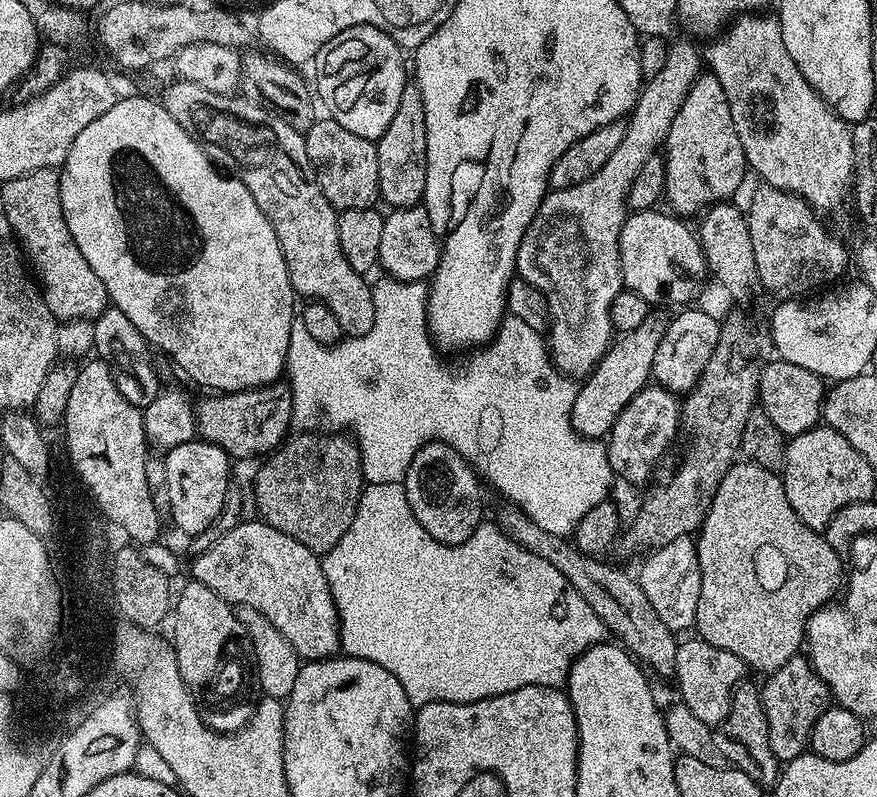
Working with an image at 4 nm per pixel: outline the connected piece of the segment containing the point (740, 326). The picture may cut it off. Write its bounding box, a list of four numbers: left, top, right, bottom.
[619,311,774,552]

